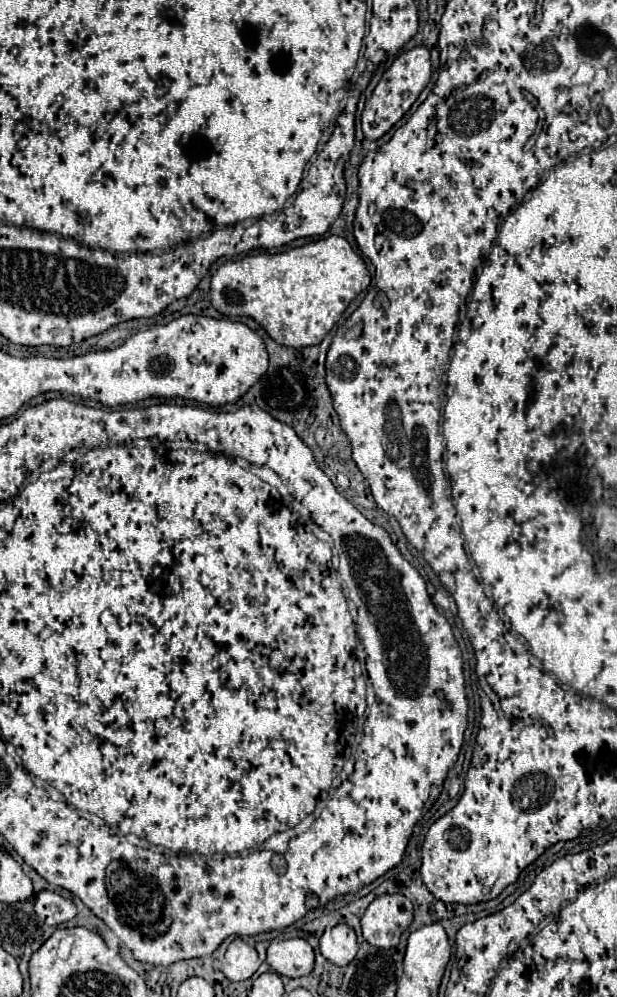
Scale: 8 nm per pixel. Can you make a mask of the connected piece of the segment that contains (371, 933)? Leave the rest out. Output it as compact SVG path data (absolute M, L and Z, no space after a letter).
M379 895L367 907L361 929L367 943L391 949L413 921L413 905L405 895Z

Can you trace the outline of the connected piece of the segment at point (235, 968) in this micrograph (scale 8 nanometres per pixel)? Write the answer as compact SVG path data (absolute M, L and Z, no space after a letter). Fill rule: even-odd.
M233 939L229 943L223 959L223 973L227 979L245 981L259 969L259 965L261 961L255 947L247 945L243 939Z

